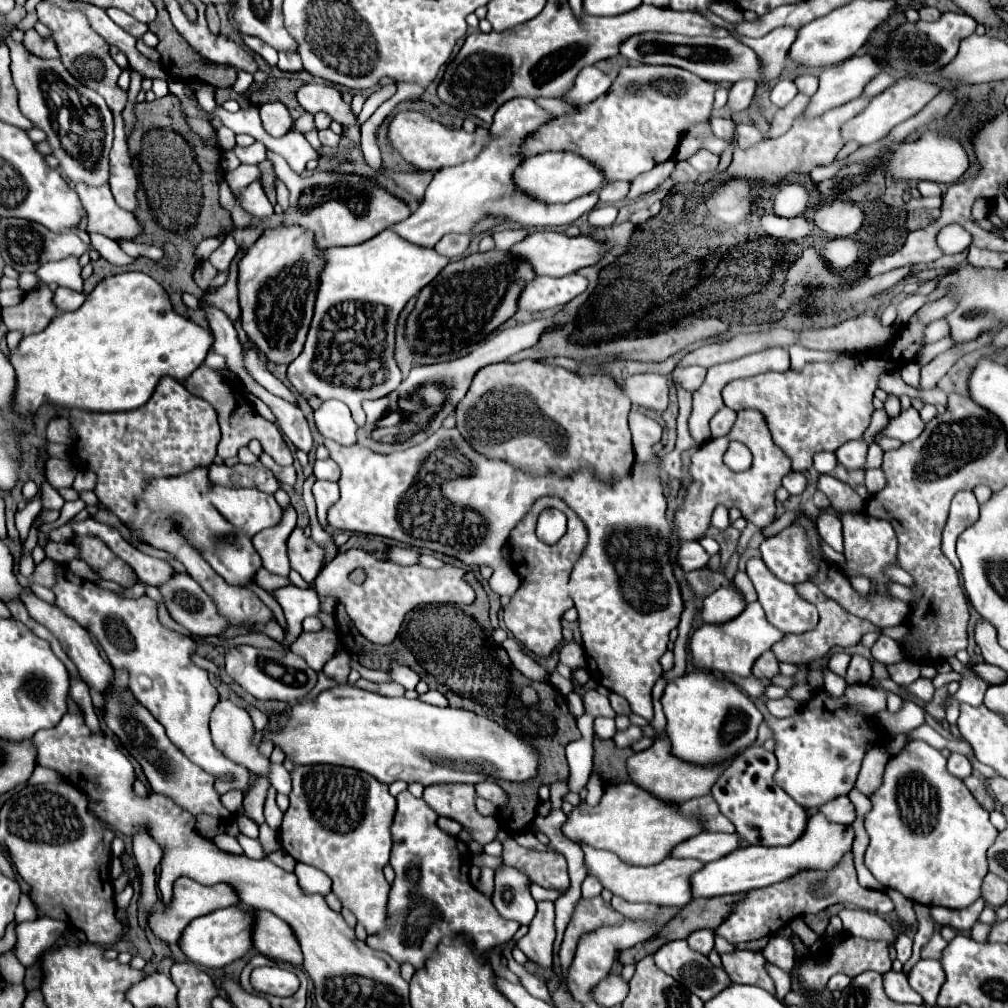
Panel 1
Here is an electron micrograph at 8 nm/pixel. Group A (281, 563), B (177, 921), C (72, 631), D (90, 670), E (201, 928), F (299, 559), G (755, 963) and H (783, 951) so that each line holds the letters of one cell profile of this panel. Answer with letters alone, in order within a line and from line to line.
A
B
C D
E
F
G
H

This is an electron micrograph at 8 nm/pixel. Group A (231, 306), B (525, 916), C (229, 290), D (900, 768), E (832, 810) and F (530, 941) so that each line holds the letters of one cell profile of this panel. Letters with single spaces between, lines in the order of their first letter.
A C
B
D
E
F

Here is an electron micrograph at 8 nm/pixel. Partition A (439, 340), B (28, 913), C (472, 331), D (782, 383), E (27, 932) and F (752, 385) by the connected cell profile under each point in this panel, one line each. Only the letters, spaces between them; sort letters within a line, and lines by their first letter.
A C
B
D F
E

